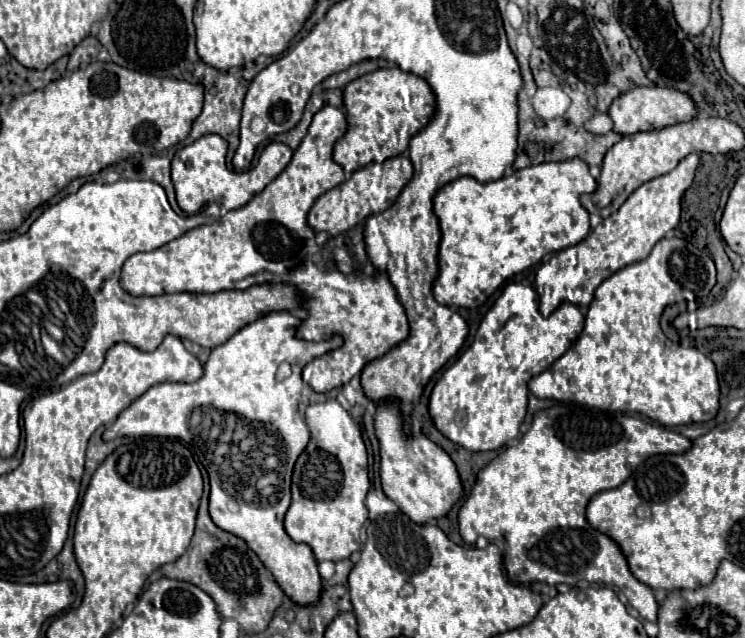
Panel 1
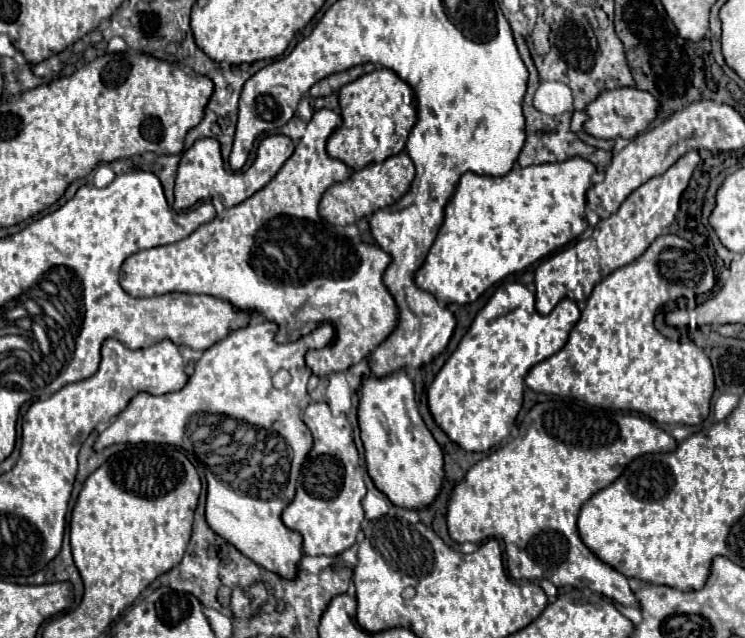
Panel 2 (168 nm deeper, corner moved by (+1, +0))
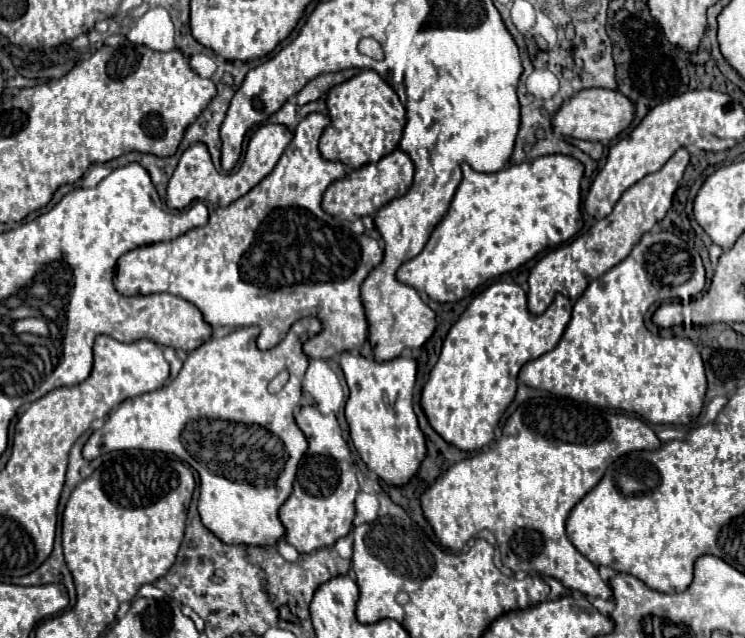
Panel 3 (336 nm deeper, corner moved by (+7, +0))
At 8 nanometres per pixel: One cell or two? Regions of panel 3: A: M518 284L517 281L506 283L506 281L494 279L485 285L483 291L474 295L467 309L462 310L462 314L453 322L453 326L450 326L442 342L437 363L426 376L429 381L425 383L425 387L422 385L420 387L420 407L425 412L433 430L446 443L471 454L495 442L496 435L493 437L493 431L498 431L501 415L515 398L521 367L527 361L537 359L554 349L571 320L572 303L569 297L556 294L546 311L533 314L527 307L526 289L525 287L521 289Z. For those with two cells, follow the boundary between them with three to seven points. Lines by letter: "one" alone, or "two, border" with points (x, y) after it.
A: one

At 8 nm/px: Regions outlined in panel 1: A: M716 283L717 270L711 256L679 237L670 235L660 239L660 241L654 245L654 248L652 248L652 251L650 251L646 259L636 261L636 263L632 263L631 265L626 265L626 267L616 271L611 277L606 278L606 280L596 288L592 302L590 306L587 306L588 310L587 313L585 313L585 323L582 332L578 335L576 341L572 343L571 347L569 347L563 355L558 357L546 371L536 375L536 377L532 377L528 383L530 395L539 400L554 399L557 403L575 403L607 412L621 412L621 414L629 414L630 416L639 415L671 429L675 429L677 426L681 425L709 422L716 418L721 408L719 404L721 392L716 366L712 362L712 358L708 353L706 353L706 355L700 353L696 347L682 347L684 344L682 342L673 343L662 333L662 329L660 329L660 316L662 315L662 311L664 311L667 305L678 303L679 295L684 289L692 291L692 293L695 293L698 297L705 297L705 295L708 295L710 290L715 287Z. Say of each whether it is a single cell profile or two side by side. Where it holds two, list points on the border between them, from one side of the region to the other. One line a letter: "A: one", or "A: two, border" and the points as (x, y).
A: one

